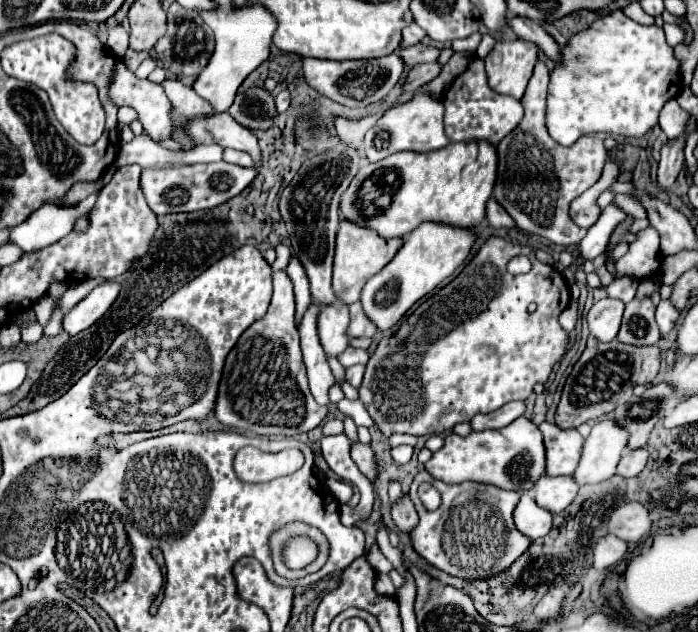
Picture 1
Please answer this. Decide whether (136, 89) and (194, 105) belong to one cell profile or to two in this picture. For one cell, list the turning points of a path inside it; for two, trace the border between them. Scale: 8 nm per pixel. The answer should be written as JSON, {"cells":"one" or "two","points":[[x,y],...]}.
{"cells":"two","points":[[161,84],[172,105],[170,116],[172,123],[171,138]]}

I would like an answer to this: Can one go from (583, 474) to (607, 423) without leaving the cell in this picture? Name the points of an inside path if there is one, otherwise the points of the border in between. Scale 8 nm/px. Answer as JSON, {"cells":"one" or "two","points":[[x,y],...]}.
{"cells":"one","points":[[599,448]]}

